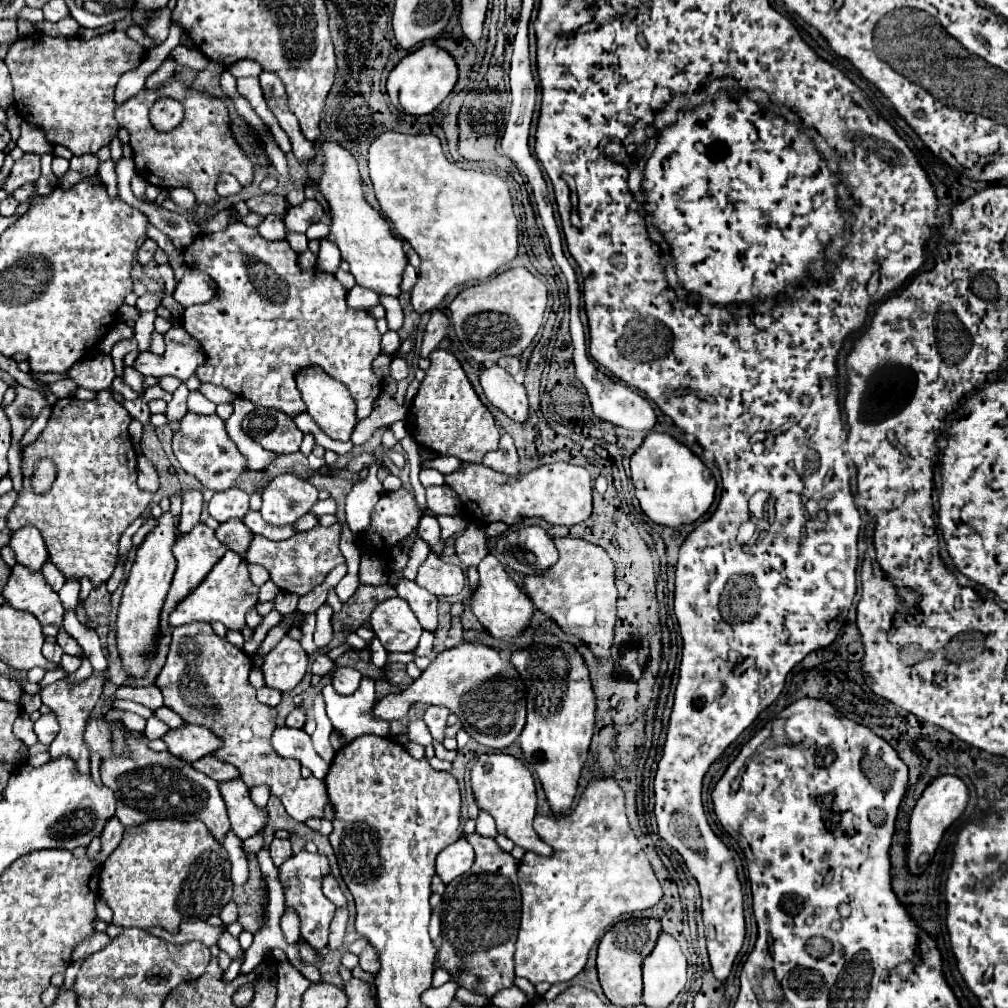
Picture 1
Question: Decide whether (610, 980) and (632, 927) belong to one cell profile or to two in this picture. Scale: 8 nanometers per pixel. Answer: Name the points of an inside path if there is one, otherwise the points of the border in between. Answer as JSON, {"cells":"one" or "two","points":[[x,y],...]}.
{"cells":"one","points":[[620,969]]}

